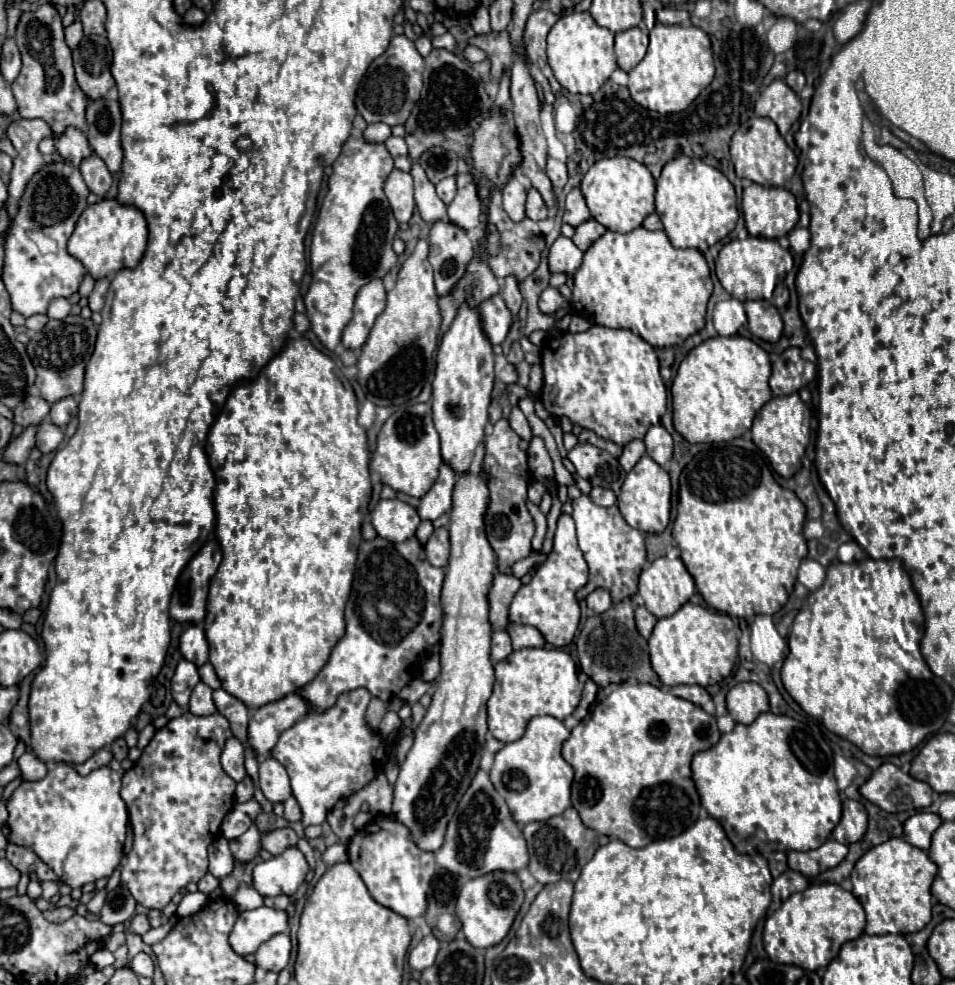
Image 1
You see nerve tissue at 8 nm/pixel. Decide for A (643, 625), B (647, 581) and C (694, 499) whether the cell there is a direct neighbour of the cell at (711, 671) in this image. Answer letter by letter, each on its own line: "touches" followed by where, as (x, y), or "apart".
A: touches (652, 629)
B: touches (674, 612)
C: touches (722, 612)

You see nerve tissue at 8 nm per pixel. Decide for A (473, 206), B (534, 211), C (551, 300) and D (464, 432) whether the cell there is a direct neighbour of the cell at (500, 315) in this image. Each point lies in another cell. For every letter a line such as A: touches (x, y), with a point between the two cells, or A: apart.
A: apart
B: apart
C: apart
D: touches (481, 327)

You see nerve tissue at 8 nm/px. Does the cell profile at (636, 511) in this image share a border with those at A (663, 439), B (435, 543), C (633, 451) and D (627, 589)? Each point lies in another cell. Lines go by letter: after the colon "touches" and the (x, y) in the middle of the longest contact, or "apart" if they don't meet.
A: touches (654, 461)
B: apart
C: touches (637, 462)
D: touches (626, 521)

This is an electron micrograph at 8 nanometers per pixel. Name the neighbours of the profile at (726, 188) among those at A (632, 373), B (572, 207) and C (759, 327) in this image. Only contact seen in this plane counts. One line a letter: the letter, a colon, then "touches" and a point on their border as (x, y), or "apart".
A: apart
B: apart
C: apart

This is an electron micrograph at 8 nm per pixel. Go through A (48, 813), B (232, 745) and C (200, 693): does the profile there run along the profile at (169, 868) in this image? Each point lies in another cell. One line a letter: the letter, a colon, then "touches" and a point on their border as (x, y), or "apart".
A: touches (122, 798)
B: touches (222, 765)
C: touches (200, 715)

